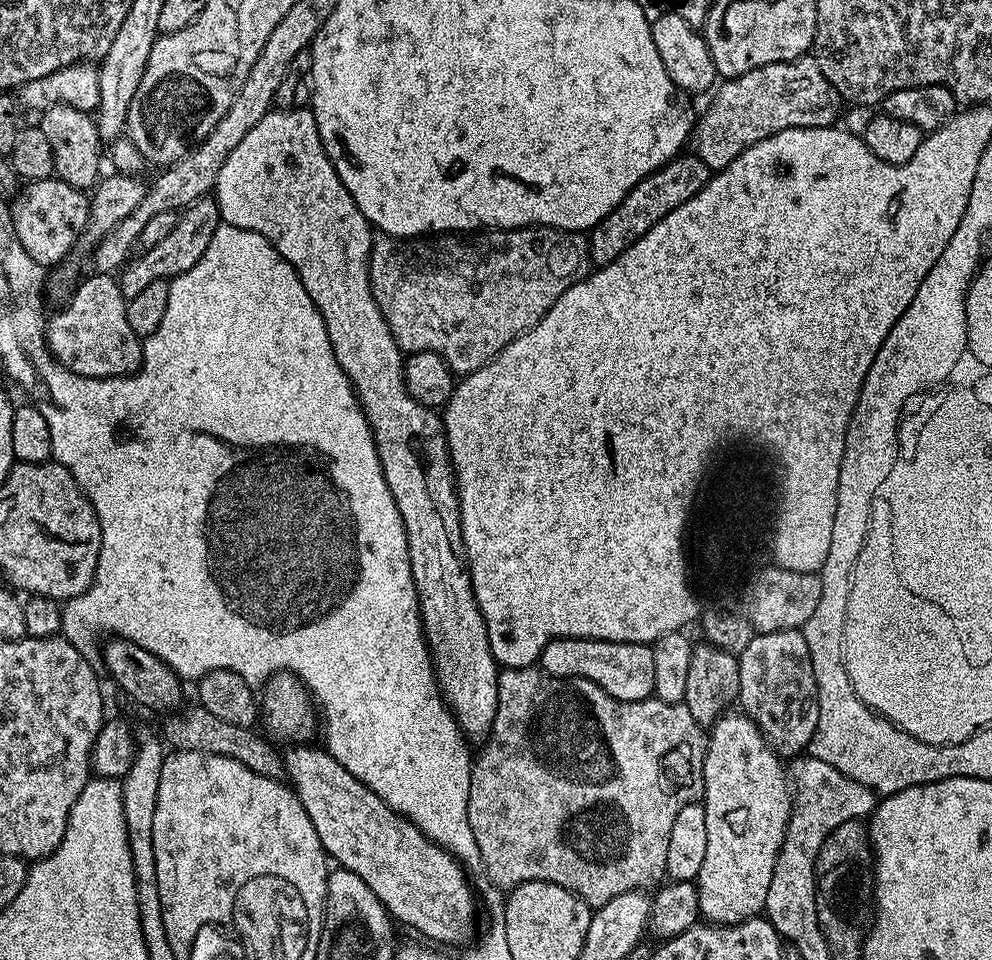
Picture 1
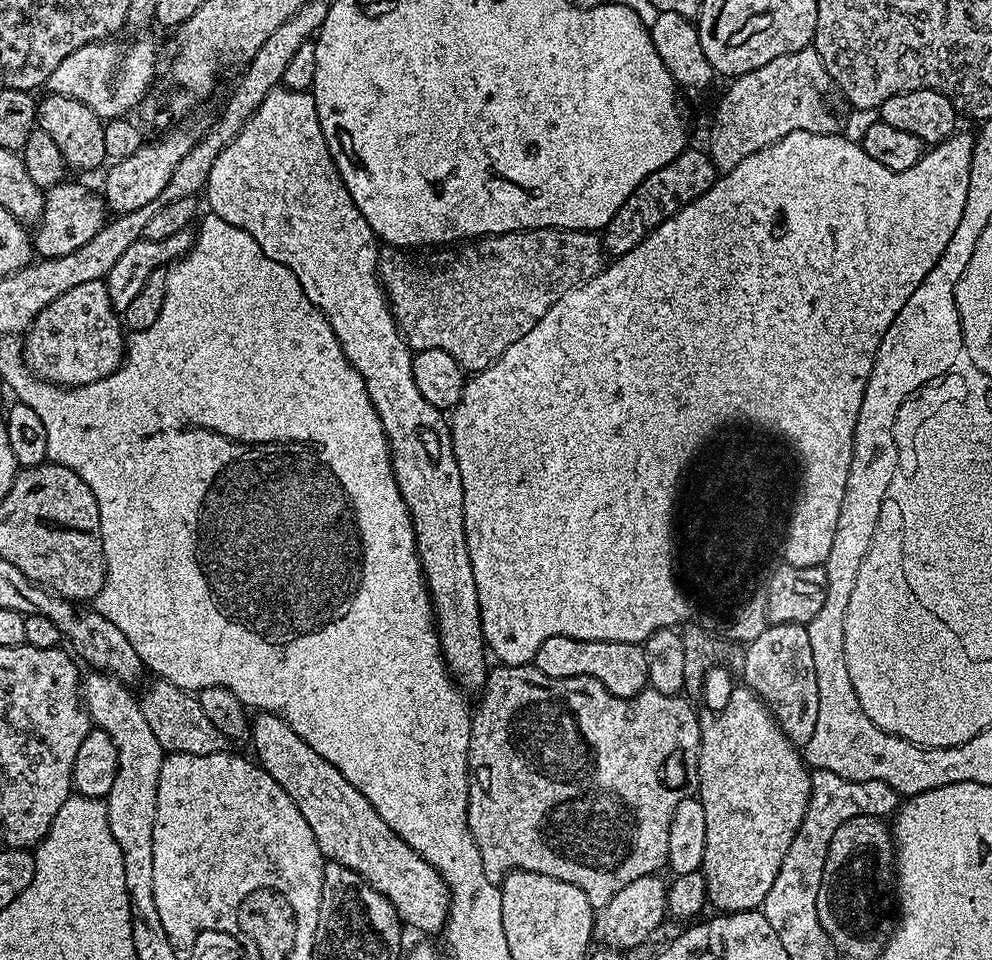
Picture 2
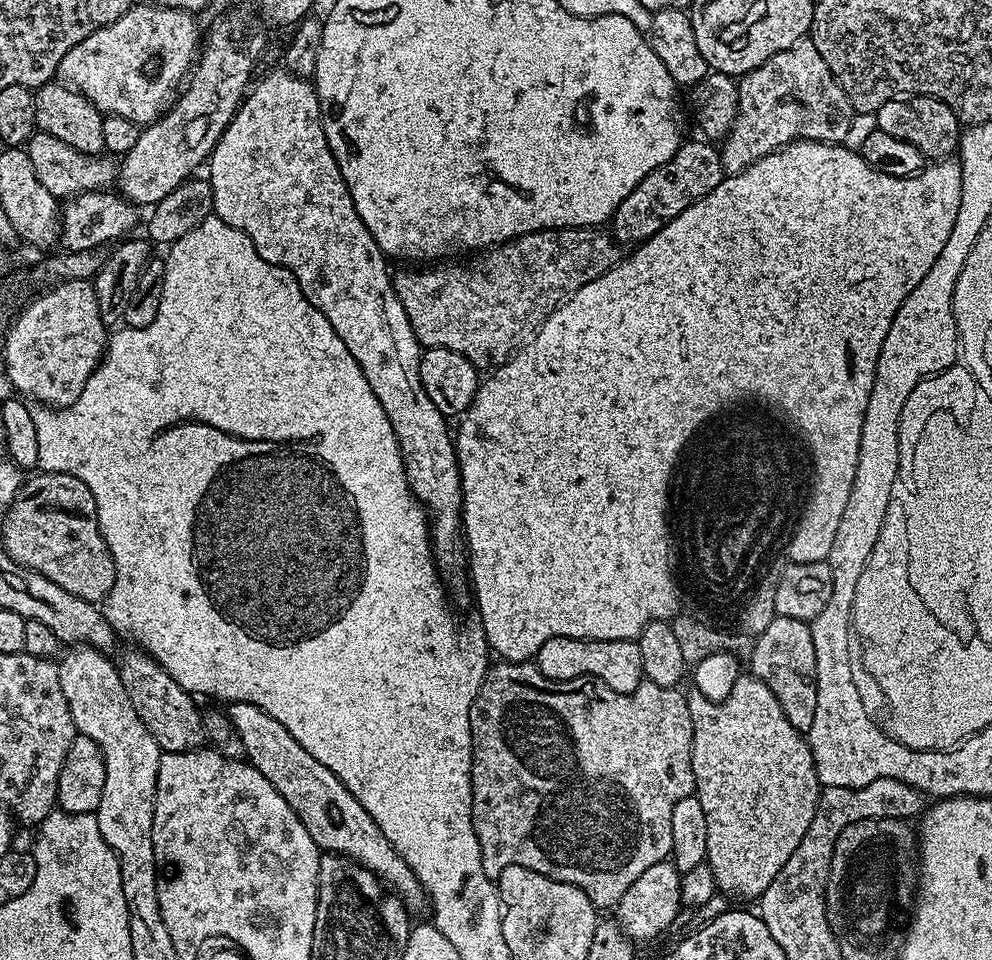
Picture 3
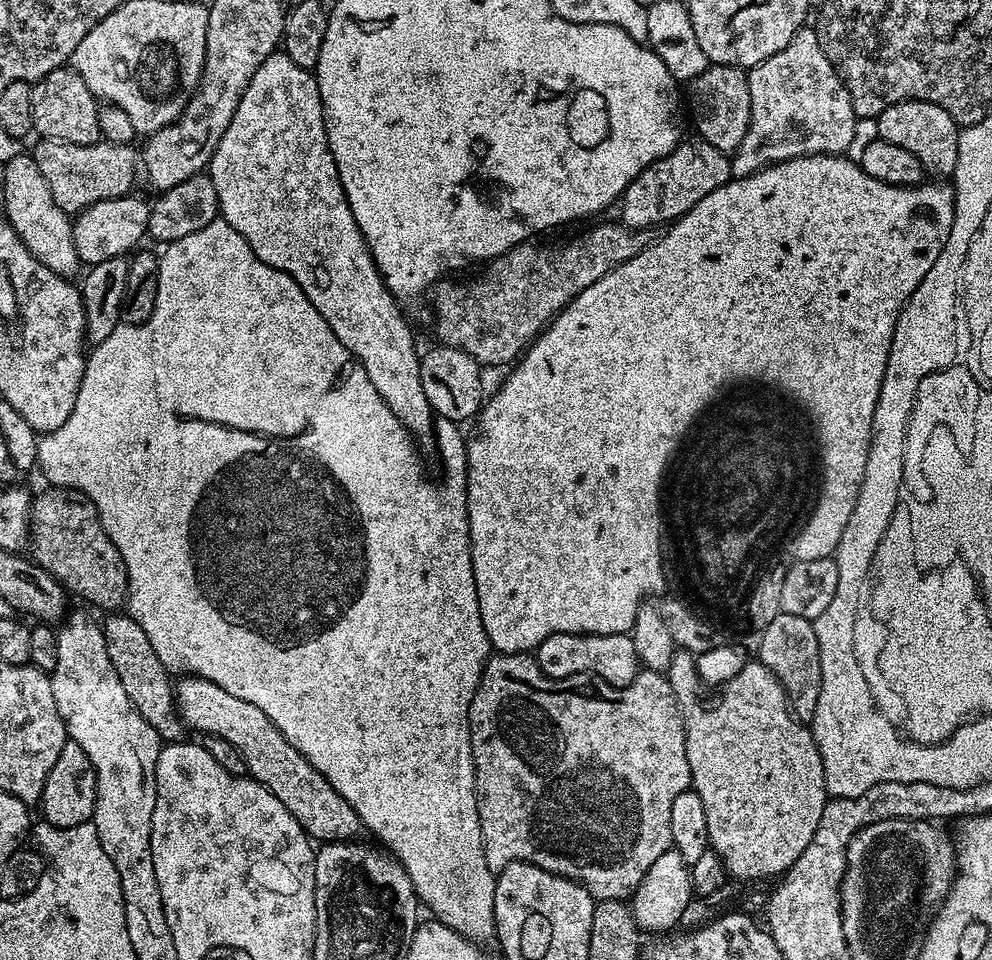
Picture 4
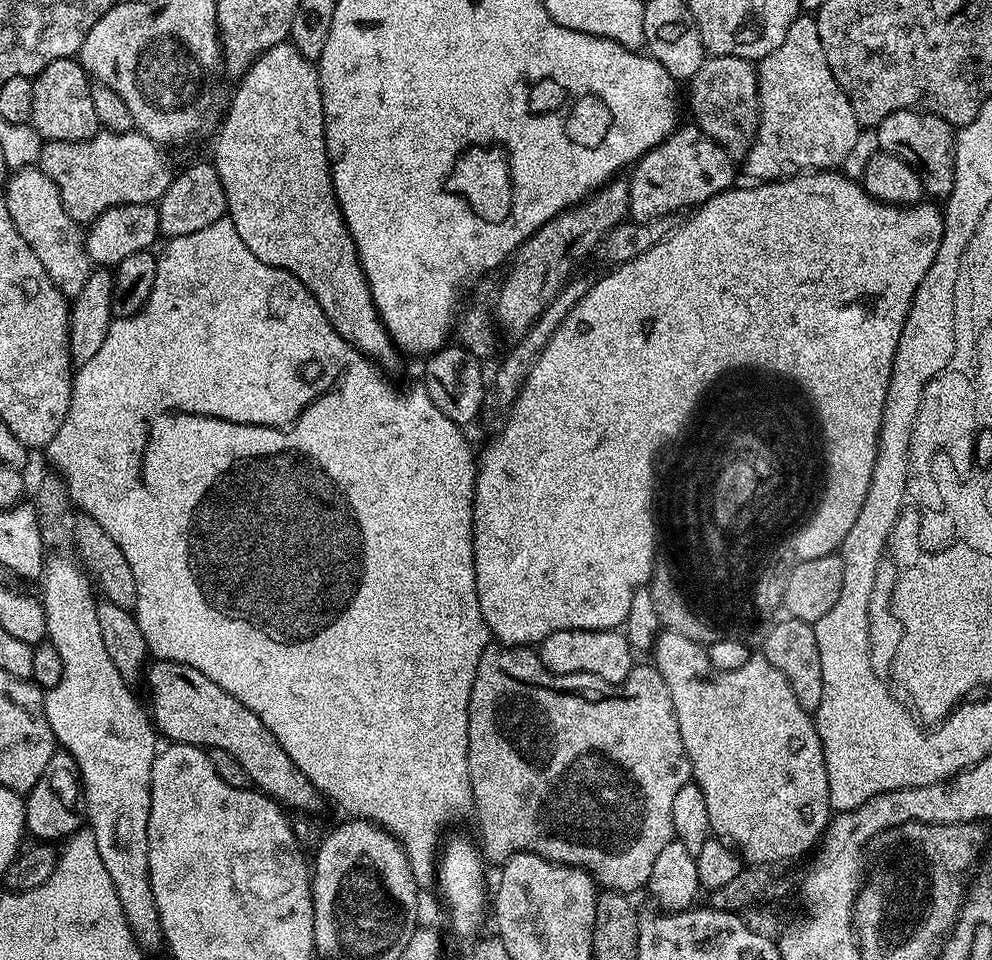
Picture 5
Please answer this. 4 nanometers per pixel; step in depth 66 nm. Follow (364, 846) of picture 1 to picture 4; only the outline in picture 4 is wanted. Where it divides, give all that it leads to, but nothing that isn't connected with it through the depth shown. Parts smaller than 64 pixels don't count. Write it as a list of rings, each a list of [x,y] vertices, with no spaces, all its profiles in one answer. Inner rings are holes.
[[[185,675],[175,681],[174,703],[180,719],[191,731],[193,728],[199,734],[217,736],[237,748],[248,767],[248,775],[266,786],[266,790],[270,790],[270,794],[298,818],[313,841],[351,841],[359,837],[356,835],[362,832],[362,825],[354,806],[350,806],[350,802],[346,802],[346,798],[342,798],[342,794],[338,794],[338,790],[334,790],[334,786],[330,786],[330,782],[326,782],[326,778],[322,778],[322,774],[318,774],[318,770],[314,770],[290,742],[286,742],[278,726],[274,726],[254,702],[242,702],[242,698],[226,694],[222,686],[214,686],[214,682],[200,676]]]

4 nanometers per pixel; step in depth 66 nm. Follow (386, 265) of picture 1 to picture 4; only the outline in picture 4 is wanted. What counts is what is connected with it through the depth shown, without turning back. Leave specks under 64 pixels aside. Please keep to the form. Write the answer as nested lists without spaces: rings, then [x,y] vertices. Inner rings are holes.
[[[622,222],[616,224],[596,224],[593,228],[585,230],[581,236],[576,236],[573,240],[568,240],[565,244],[536,244],[540,242],[525,242],[515,244],[506,254],[496,257],[487,265],[488,273],[480,276],[477,280],[468,280],[465,284],[444,284],[448,282],[440,282],[435,285],[432,296],[432,312],[436,315],[436,336],[441,345],[445,348],[457,348],[466,354],[470,354],[470,358],[474,358],[482,366],[488,364],[508,364],[511,365],[527,349],[529,343],[536,339],[541,332],[544,331],[546,325],[556,315],[559,314],[564,307],[569,304],[576,295],[582,290],[586,290],[586,286],[590,286],[594,282],[598,282],[598,278],[602,278],[606,274],[610,274],[610,270],[614,270],[618,266],[622,266],[622,262],[630,262],[630,258],[634,258],[634,254],[642,254],[642,250],[646,250],[646,246],[650,246],[660,235],[662,235],[659,227],[655,228],[628,228]]]

